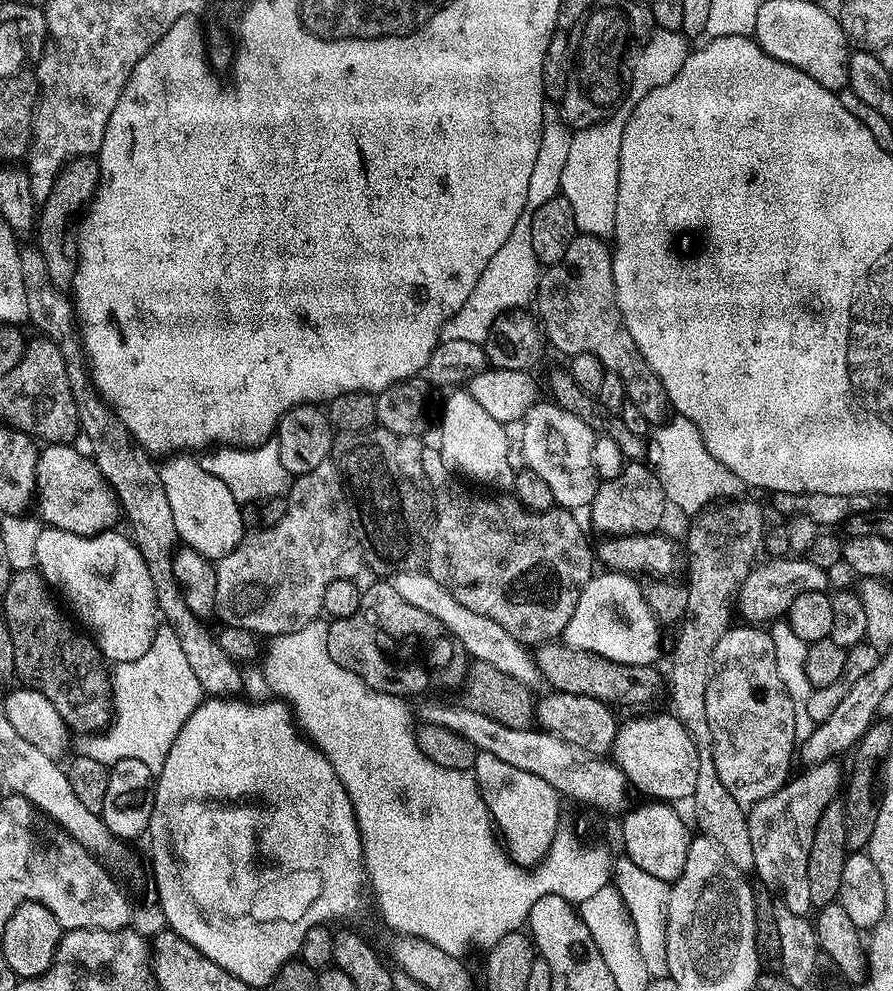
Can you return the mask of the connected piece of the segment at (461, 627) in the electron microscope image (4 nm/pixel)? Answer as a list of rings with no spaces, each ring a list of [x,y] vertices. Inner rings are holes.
[[[420,570],[420,572],[397,571],[394,583],[400,597],[405,602],[410,602],[410,606],[418,606],[418,610],[430,614],[430,618],[438,618],[438,622],[442,622],[444,629],[460,643],[461,648],[468,653],[473,661],[488,663],[495,669],[502,670],[503,673],[518,679],[531,690],[538,689],[539,684],[542,684],[536,657],[525,645],[519,644],[510,634],[506,634],[506,630],[502,630],[502,626],[498,626],[498,622],[486,618],[486,614],[474,614],[474,610],[459,604],[454,598],[454,594],[450,594],[450,590],[446,590],[446,586],[442,586],[442,582],[435,580],[427,570]]]

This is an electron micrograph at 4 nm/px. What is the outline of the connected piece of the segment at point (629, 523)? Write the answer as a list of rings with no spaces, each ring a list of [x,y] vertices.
[[[628,462],[617,476],[601,479],[590,505],[592,524],[609,536],[644,536],[656,532],[664,520],[666,501],[656,473],[644,462]]]

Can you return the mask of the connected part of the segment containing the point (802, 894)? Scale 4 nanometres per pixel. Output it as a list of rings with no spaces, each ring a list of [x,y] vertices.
[[[827,760],[805,767],[801,776],[793,775],[788,783],[770,794],[770,798],[762,798],[762,802],[746,812],[750,846],[754,846],[754,876],[790,914],[808,916],[814,908],[810,881],[806,879],[806,862],[810,858],[810,842],[814,842],[818,818],[822,818],[822,810],[826,810],[828,803],[837,799],[842,790],[842,772],[840,776],[838,765],[836,760]]]

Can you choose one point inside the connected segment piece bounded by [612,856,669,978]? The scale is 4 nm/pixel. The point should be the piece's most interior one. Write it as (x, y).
(645, 898)

